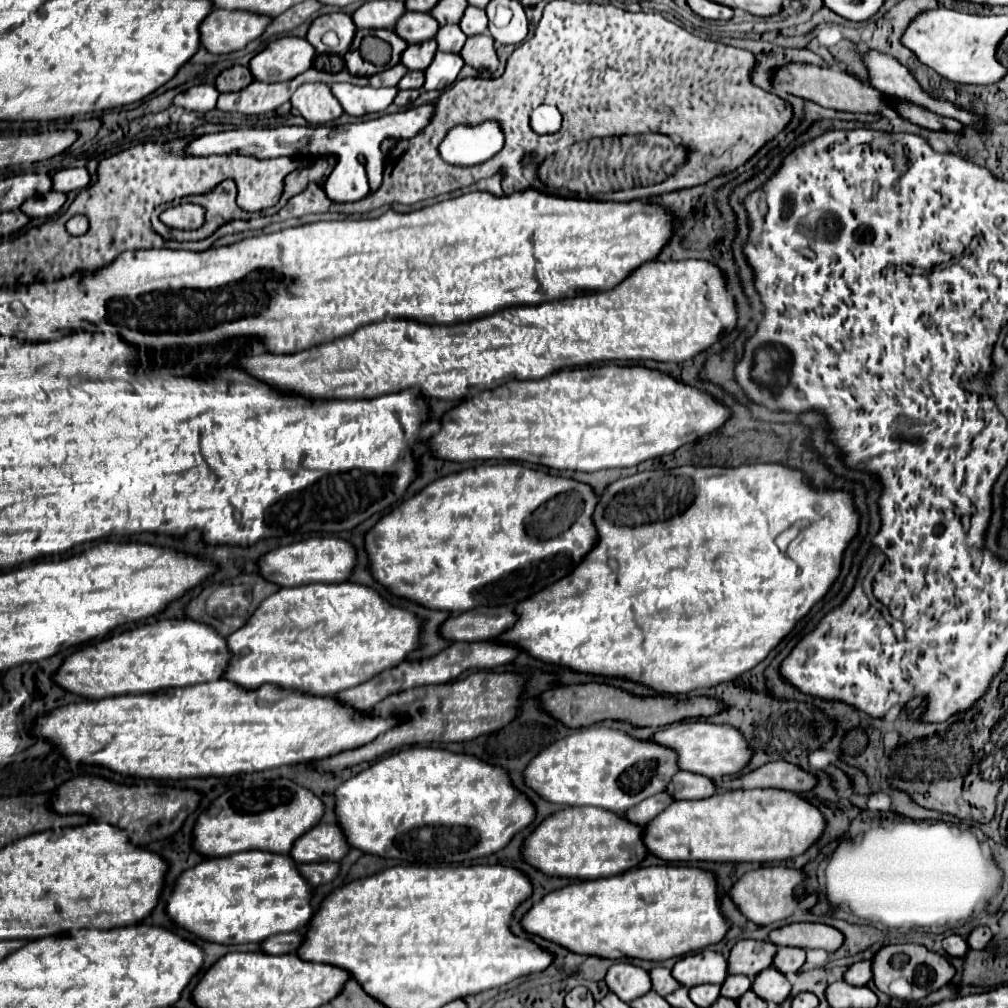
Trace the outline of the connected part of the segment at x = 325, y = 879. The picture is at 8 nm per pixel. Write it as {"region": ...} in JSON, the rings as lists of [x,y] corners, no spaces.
{"region":[[[306,863],[306,865],[298,865],[300,873],[308,879],[310,885],[324,885],[324,883],[330,883],[338,877],[340,873],[340,863]]]}

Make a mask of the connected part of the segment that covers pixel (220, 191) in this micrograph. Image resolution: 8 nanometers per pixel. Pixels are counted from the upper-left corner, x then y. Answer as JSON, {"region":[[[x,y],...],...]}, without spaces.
{"region":[[[224,179],[222,183],[218,183],[212,191],[204,195],[190,195],[186,199],[194,199],[194,203],[202,203],[206,207],[206,223],[198,231],[176,231],[162,225],[158,217],[152,217],[152,227],[156,229],[158,235],[166,239],[170,235],[170,239],[176,239],[176,241],[196,241],[196,239],[210,237],[218,227],[222,227],[228,221],[250,219],[250,213],[244,213],[236,205],[236,191],[234,191],[232,179]]]}

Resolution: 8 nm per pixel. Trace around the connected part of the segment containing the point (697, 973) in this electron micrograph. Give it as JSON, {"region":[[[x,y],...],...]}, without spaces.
{"region":[[[702,949],[698,953],[690,953],[682,959],[676,961],[672,975],[684,985],[684,987],[694,987],[702,983],[722,983],[730,973],[728,973],[728,963],[726,959],[710,949]]]}

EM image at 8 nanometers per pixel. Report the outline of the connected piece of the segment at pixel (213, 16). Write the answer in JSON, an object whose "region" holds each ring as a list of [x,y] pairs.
{"region":[[[214,9],[202,21],[202,45],[210,53],[232,53],[260,37],[272,19],[250,11]]]}

